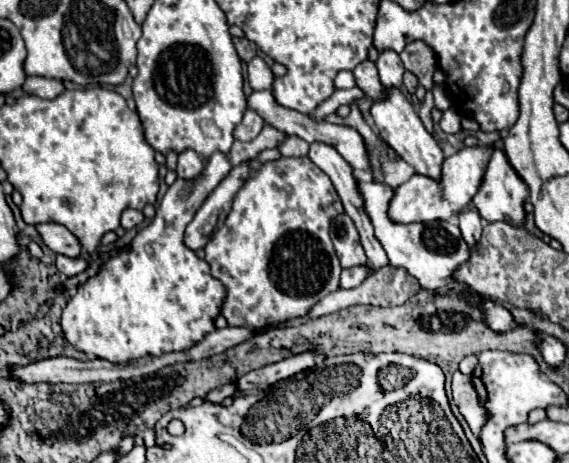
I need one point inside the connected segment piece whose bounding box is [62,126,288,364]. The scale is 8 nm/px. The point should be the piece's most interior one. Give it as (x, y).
(159, 296)

